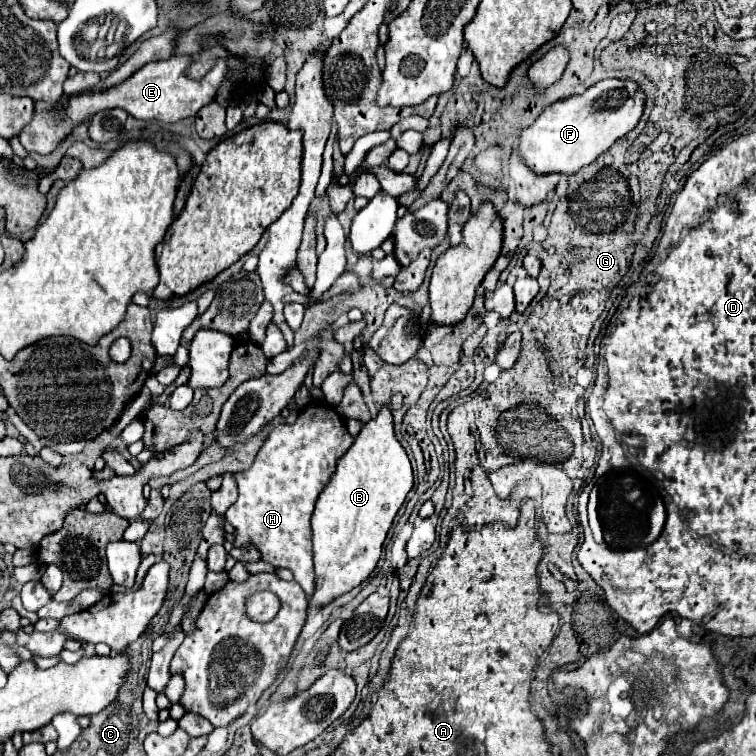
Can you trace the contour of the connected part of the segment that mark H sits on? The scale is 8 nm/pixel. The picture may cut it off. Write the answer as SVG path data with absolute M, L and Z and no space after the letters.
M310 404L310 406L302 408L298 420L296 420L292 426L288 426L288 424L278 424L278 426L274 426L272 432L268 434L268 438L264 440L262 448L258 450L256 460L252 462L252 466L236 474L236 484L238 484L238 492L240 492L240 494L238 494L238 500L236 500L236 502L226 510L226 514L224 514L226 522L230 522L230 524L236 528L236 534L234 534L236 540L234 540L234 544L236 544L236 546L244 546L246 542L252 542L252 544L260 550L262 560L270 562L274 568L290 568L292 574L294 574L294 580L300 584L307 597L312 595L312 530L310 530L310 516L312 516L312 510L314 510L314 504L316 504L316 498L318 498L320 490L326 486L328 478L330 478L332 472L334 472L334 466L336 466L338 458L352 446L352 442L354 442L354 438L348 434L346 422L340 418L340 414L338 414L332 406L326 408L324 404Z

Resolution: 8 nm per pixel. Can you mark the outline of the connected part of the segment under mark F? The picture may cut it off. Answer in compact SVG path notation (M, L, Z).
M602 80L580 96L570 96L548 106L530 126L526 126L516 144L524 164L538 176L576 174L582 166L594 162L620 136L628 134L640 120L644 94L630 80Z

